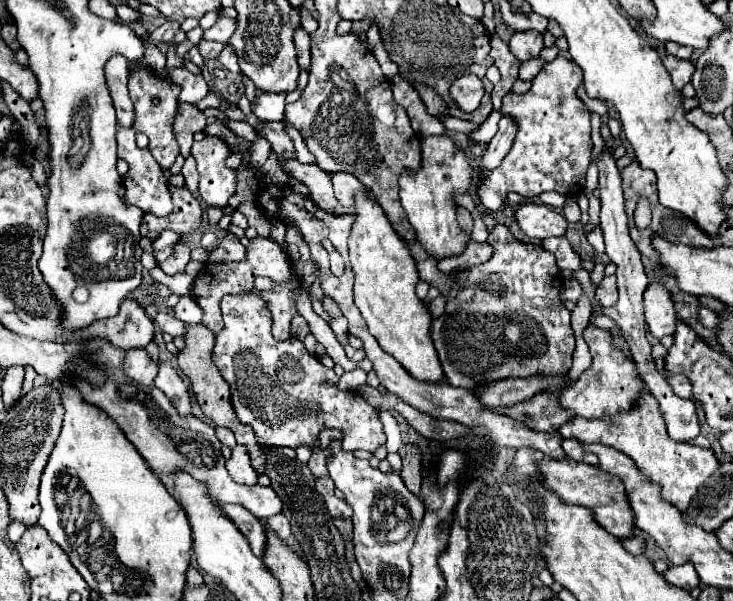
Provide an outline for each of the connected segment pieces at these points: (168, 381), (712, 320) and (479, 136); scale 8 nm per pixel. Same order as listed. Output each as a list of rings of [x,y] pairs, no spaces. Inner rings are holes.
[[[160,363],[158,367],[160,367],[160,371],[158,371],[158,377],[154,379],[154,387],[164,391],[164,395],[178,409],[178,413],[182,413],[182,415],[192,413],[188,385],[182,381],[182,377],[168,363]]]
[[[699,307],[699,318],[701,323],[709,328],[715,329],[717,327],[717,315],[707,307]]]
[[[494,109],[494,111],[490,113],[490,117],[480,125],[480,129],[474,131],[474,133],[470,133],[468,137],[474,139],[474,141],[478,141],[478,143],[488,143],[488,141],[494,137],[494,133],[498,131],[498,121],[500,121],[500,117],[502,117],[502,113],[500,113],[498,109]]]

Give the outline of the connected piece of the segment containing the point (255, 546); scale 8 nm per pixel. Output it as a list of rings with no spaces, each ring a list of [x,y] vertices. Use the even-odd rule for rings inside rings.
[[[218,503],[218,505],[220,505],[220,511],[230,521],[234,521],[240,533],[248,539],[254,555],[262,557],[262,549],[266,547],[266,533],[264,533],[264,527],[260,525],[260,519],[254,517],[252,513],[246,513],[242,505],[226,505],[226,503]]]

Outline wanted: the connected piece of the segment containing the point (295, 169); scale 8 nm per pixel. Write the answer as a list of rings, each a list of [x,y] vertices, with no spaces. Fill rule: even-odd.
[[[296,159],[282,161],[280,165],[288,177],[302,181],[310,189],[314,203],[320,209],[324,209],[326,213],[335,215],[355,214],[355,210],[341,210],[339,202],[330,189],[330,175],[326,171],[322,171],[318,165],[302,165]]]

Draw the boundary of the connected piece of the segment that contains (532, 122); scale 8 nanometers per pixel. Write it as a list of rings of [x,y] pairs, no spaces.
[[[558,55],[552,63],[546,63],[534,77],[532,89],[528,93],[508,93],[504,97],[502,113],[514,117],[514,121],[518,123],[518,135],[510,153],[478,187],[478,195],[486,209],[498,211],[508,193],[536,197],[546,191],[556,191],[560,195],[576,195],[578,191],[584,191],[592,139],[590,111],[576,95],[576,87],[580,83],[582,69],[578,69],[574,61]]]

